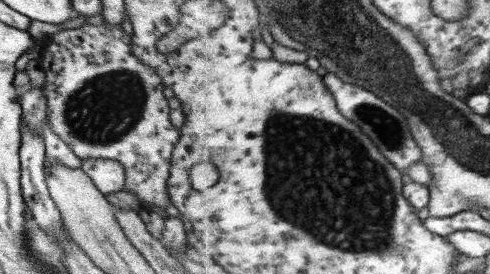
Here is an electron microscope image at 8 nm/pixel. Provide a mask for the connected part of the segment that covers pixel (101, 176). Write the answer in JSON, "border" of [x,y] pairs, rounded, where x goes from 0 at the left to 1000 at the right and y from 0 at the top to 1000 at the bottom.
{"border":[[[186,580],[163,584],[161,613],[194,690],[216,712],[251,693],[251,657],[255,653],[251,606],[243,591],[224,580]]]}

